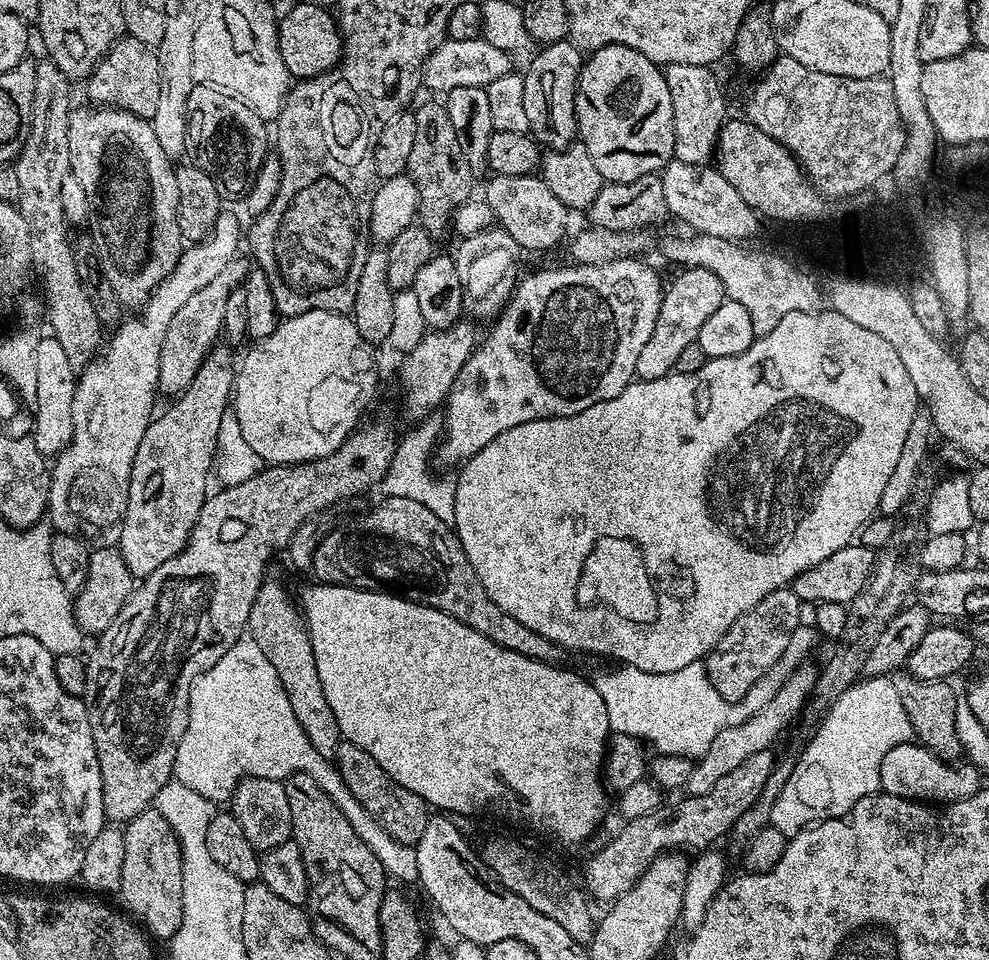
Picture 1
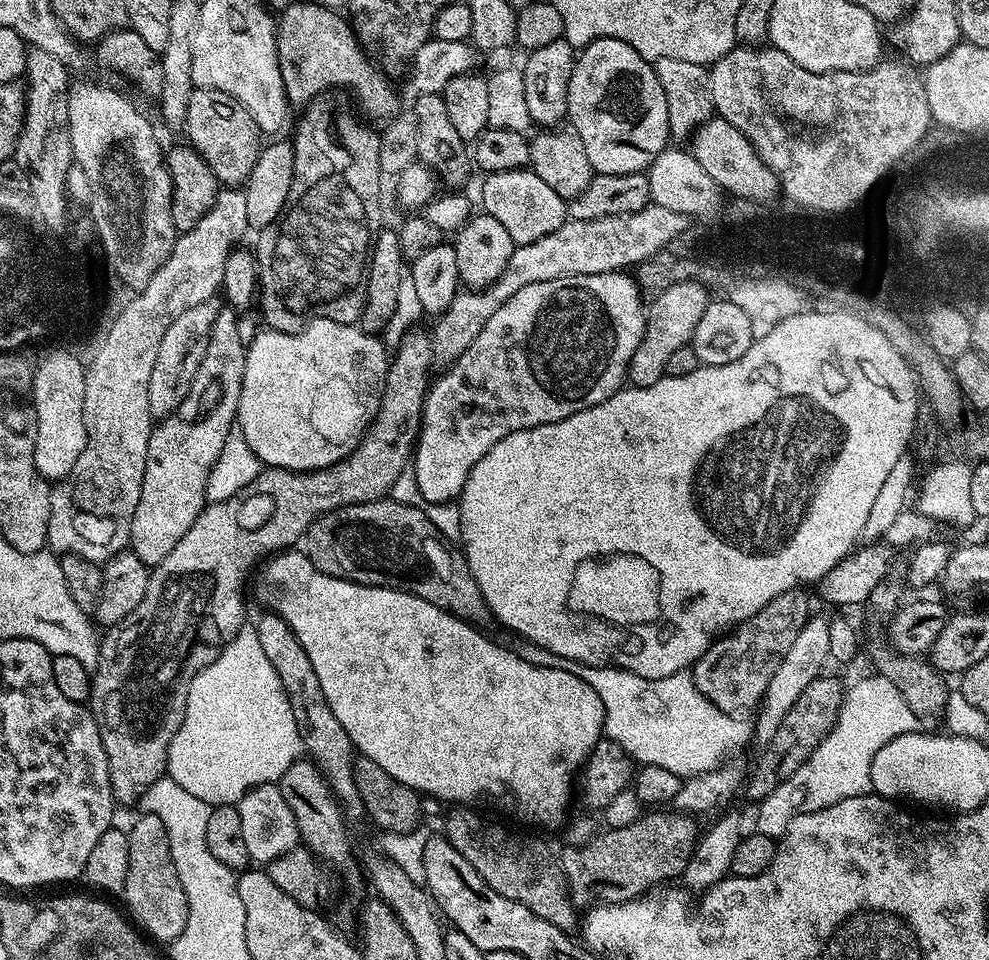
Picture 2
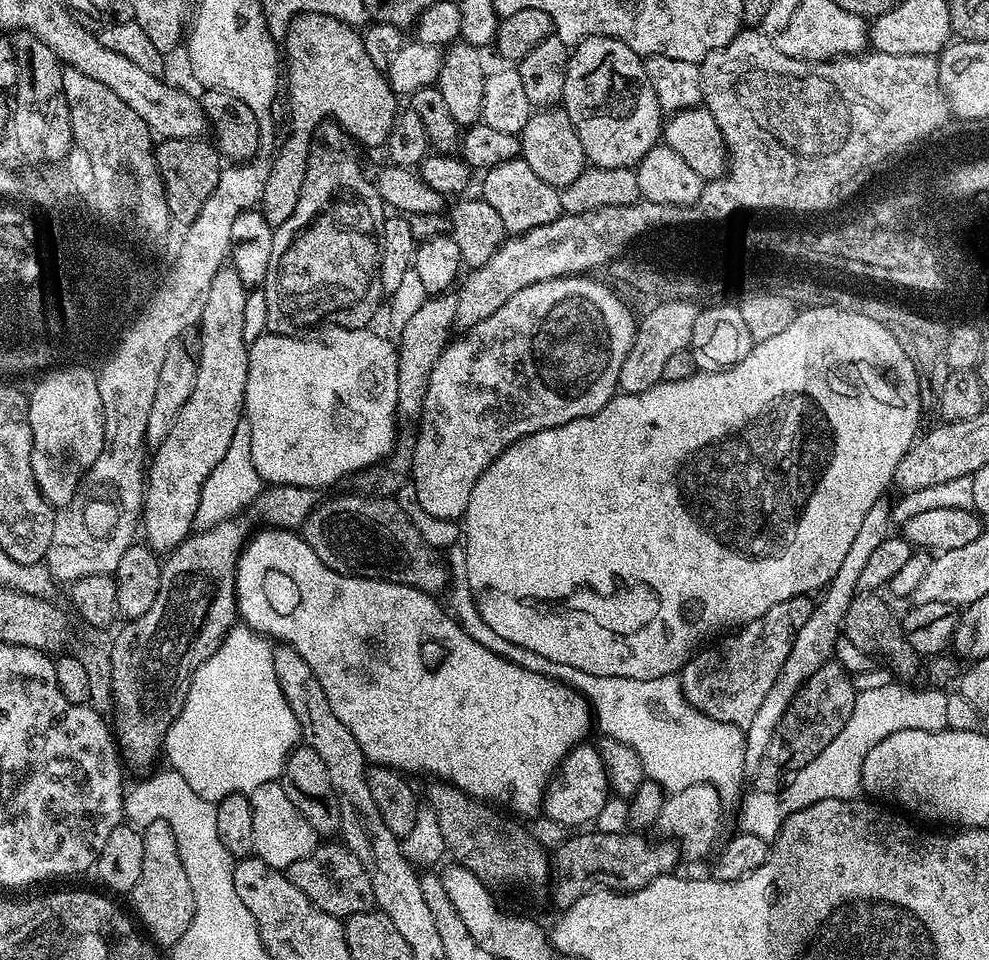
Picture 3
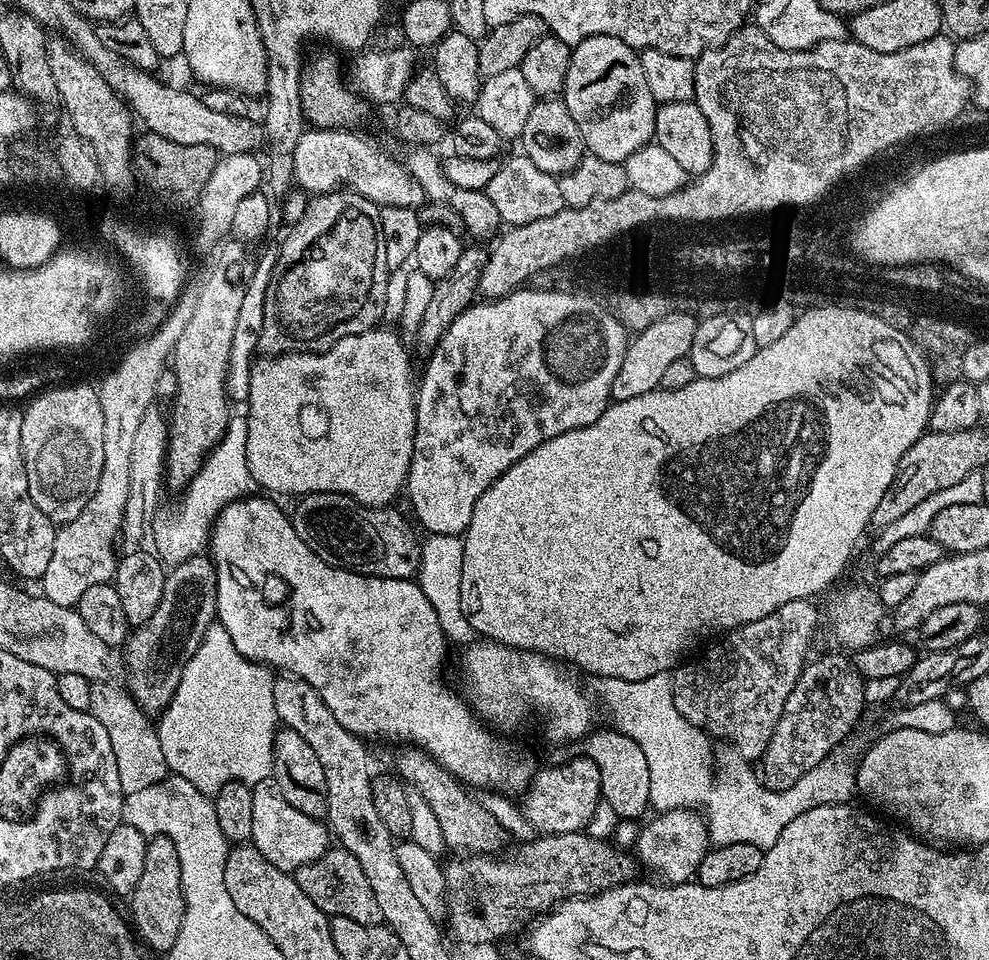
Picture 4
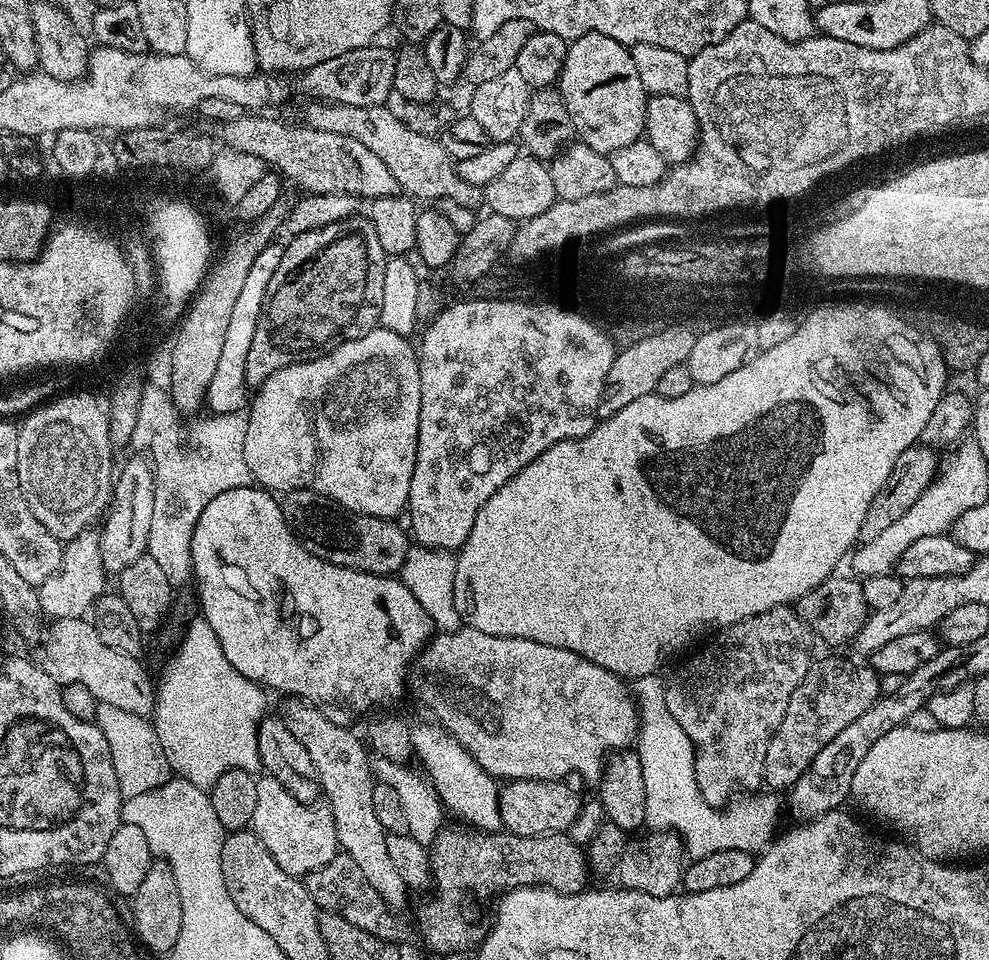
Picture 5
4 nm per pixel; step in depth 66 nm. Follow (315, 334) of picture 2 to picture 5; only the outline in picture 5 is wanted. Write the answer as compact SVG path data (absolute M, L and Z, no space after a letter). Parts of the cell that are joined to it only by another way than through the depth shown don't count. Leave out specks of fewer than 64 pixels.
M377 326L372 332L365 334L361 340L348 340L344 344L336 344L331 350L325 351L321 355L314 356L311 360L301 360L267 376L263 384L255 389L254 395L250 400L250 407L246 412L248 417L248 429L246 430L246 466L250 466L250 474L252 475L253 481L255 481L259 487L273 494L283 494L286 492L292 492L296 488L305 488L306 490L314 490L318 494L326 494L330 498L334 498L334 502L338 502L350 510L361 512L367 516L377 516L383 520L390 520L399 517L399 512L403 513L408 507L410 478L414 478L414 462L416 461L416 455L418 454L418 422L420 421L420 411L422 410L422 382L420 381L420 362L418 359L418 352L413 345L411 348L408 343L409 341L405 339L405 337L399 336L398 333L392 333L386 328Z

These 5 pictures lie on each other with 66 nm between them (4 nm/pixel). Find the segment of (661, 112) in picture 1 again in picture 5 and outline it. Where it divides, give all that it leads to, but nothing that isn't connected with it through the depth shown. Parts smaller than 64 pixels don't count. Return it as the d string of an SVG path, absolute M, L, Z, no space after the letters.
M597 32L579 36L571 41L566 62L560 71L558 91L566 102L566 110L570 110L575 135L594 150L611 154L622 150L622 146L630 146L644 136L644 119L649 95L642 86L642 78L638 78L638 66L634 66L629 45Z

